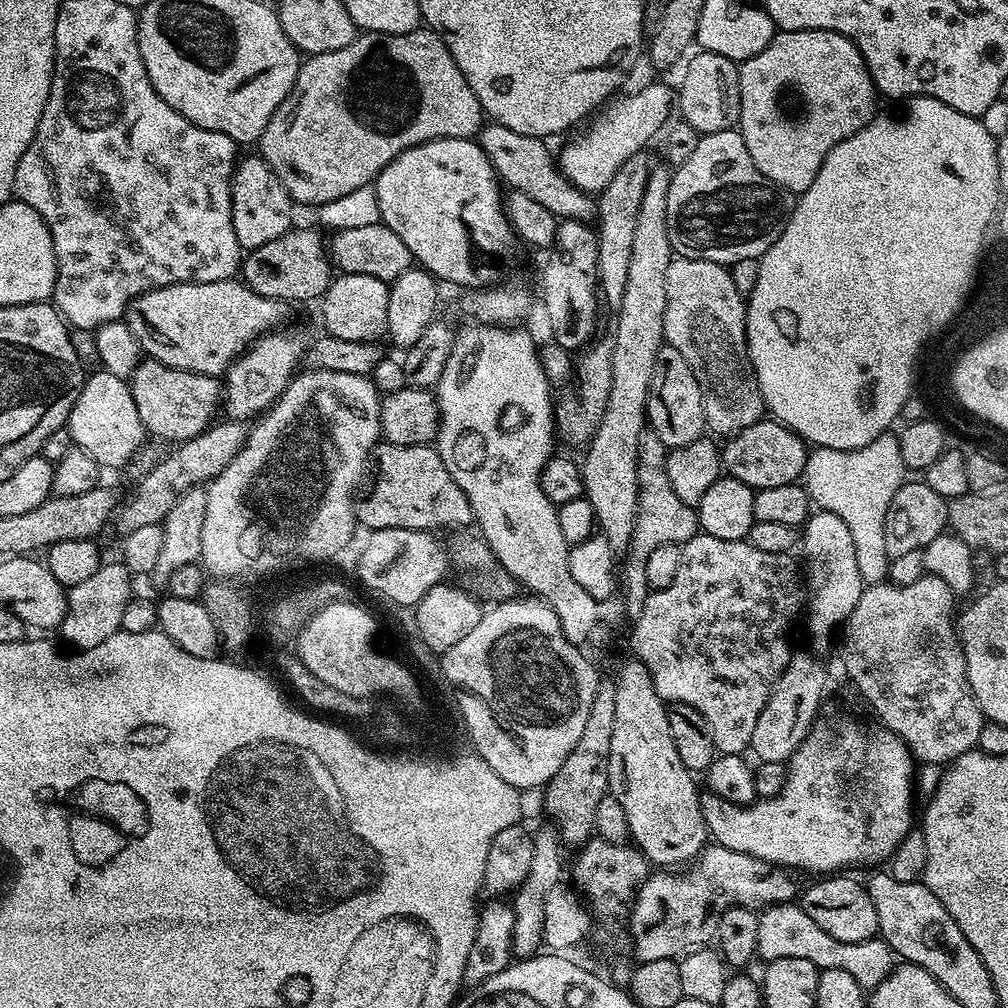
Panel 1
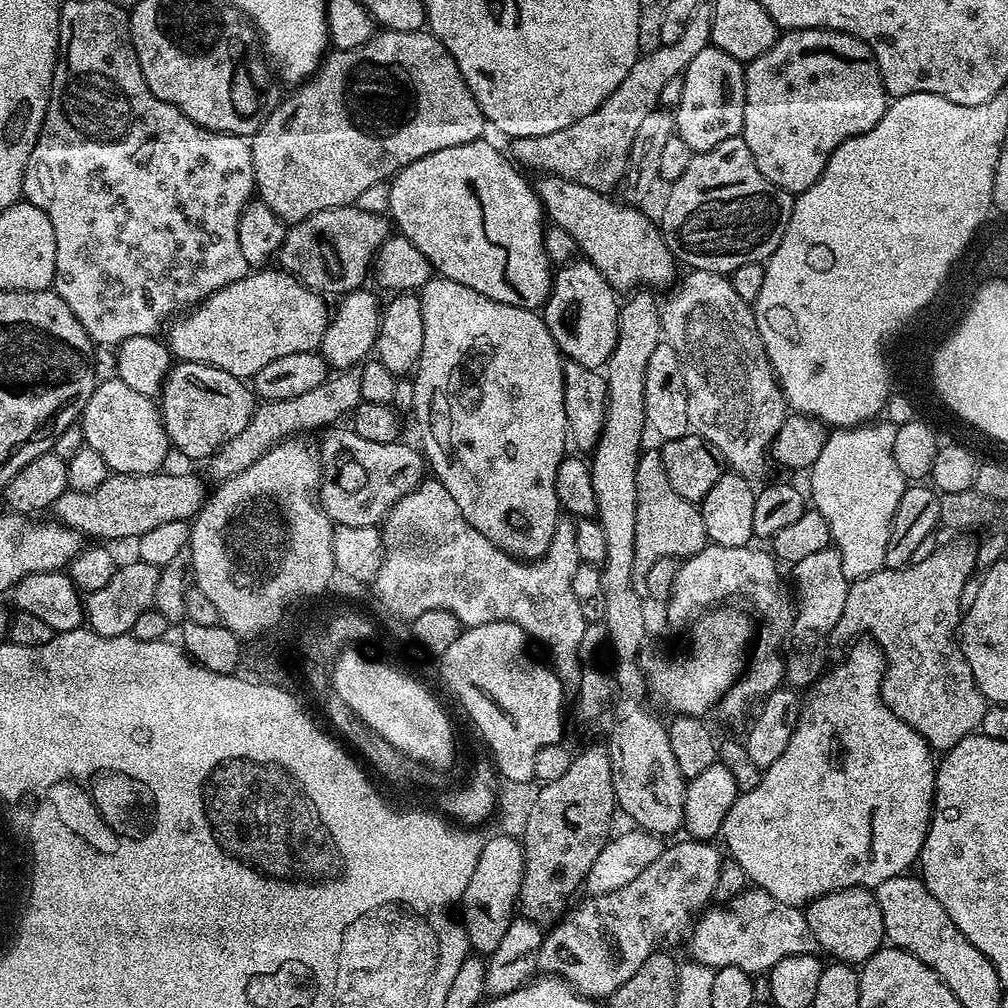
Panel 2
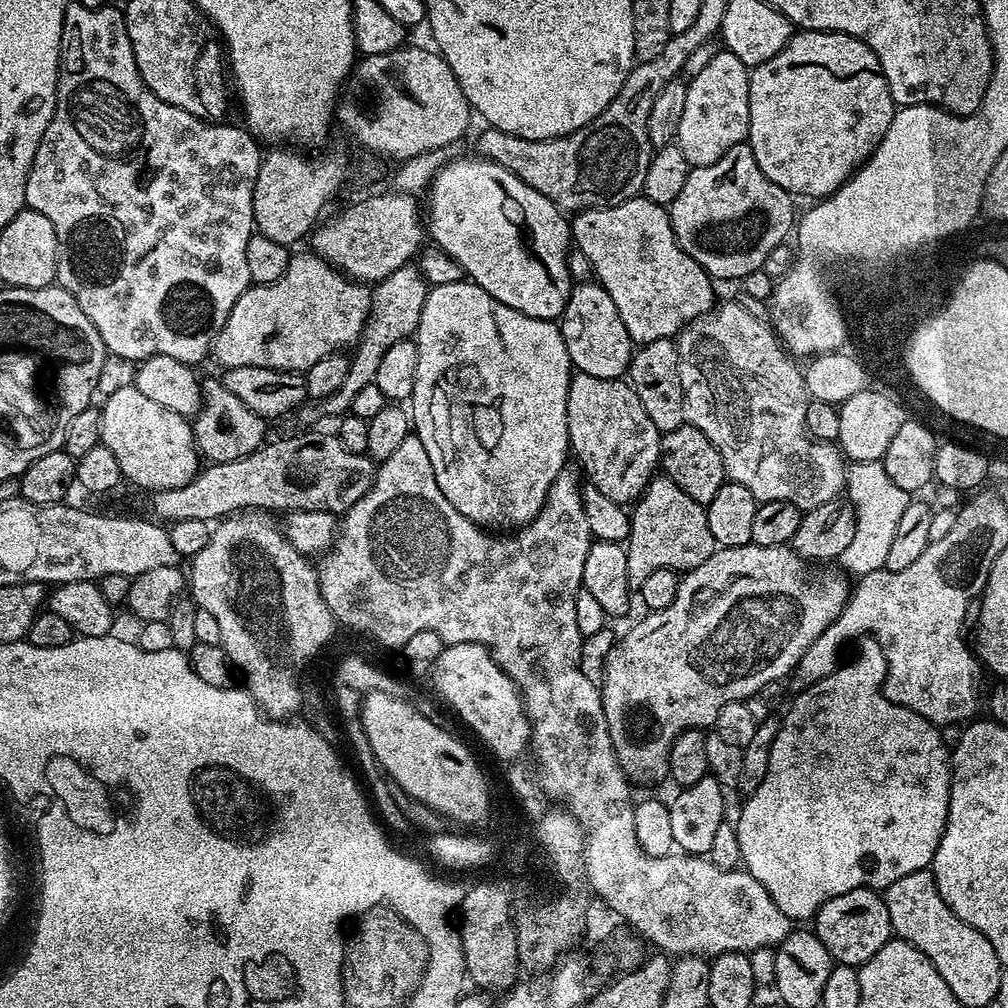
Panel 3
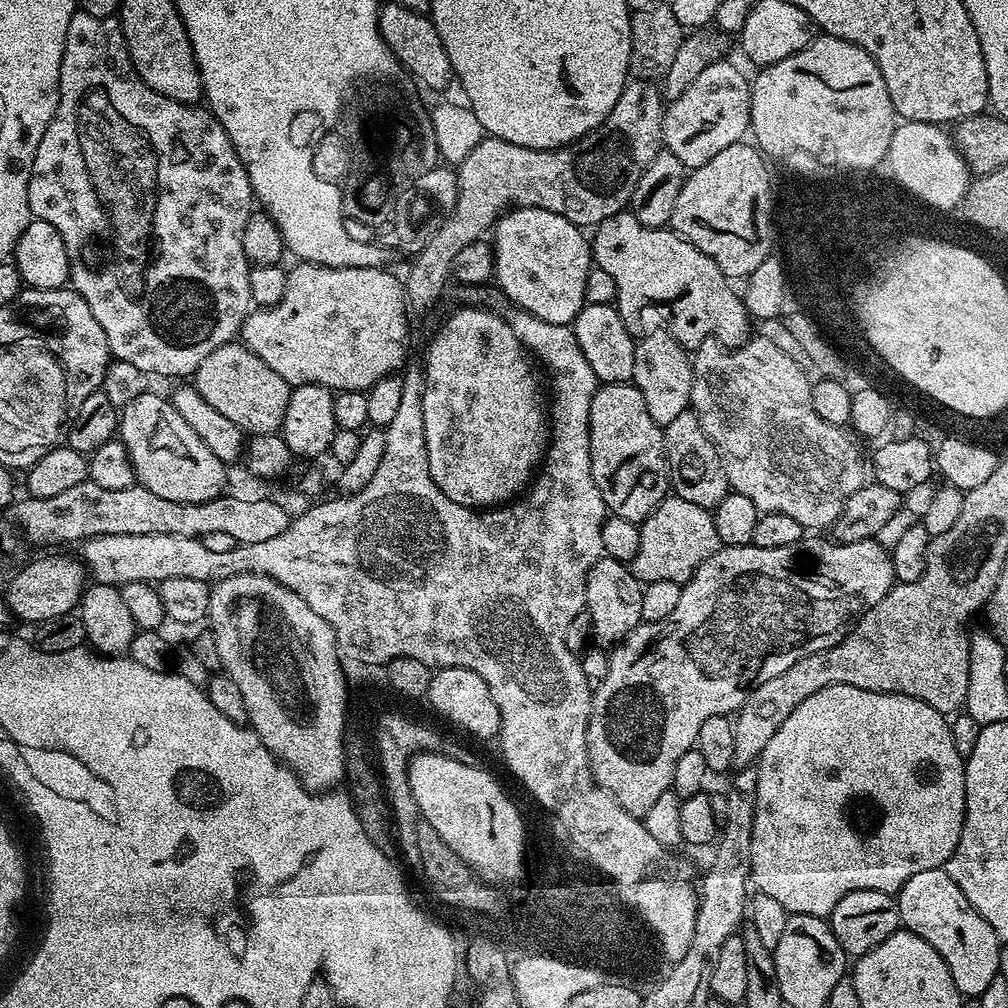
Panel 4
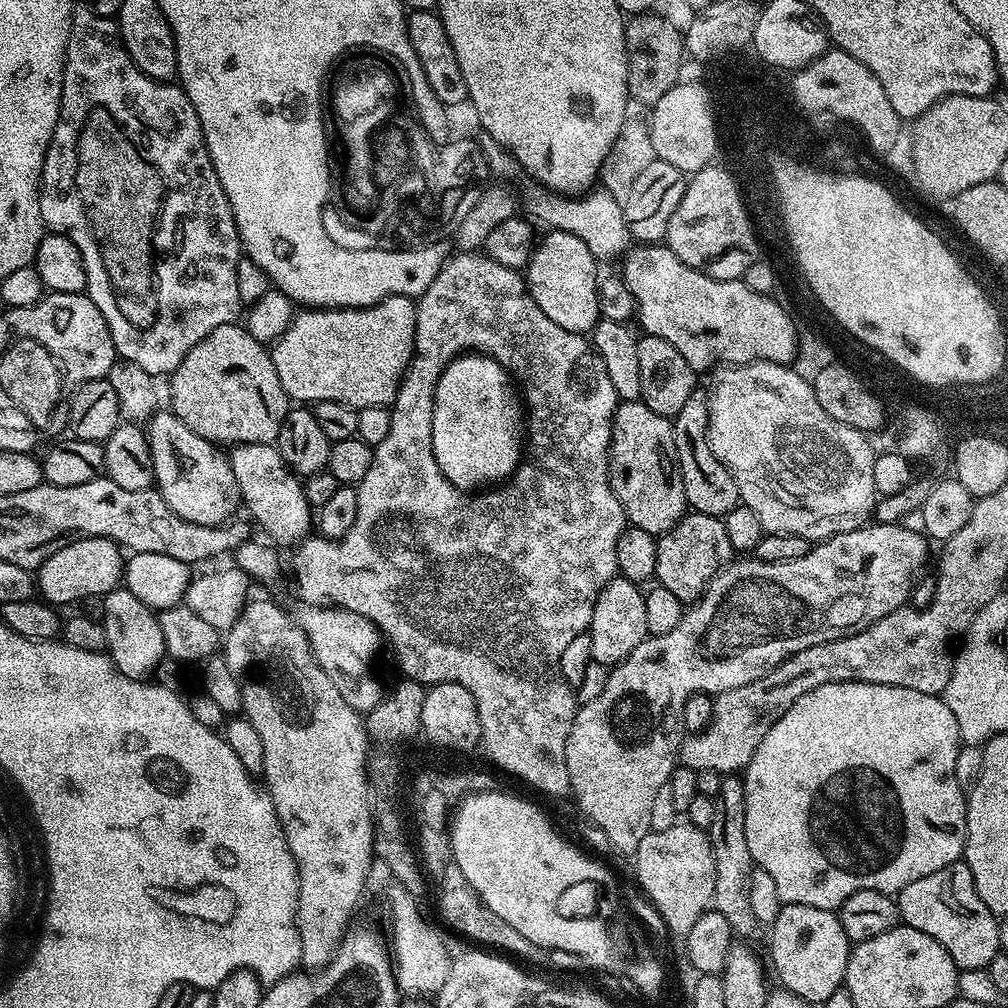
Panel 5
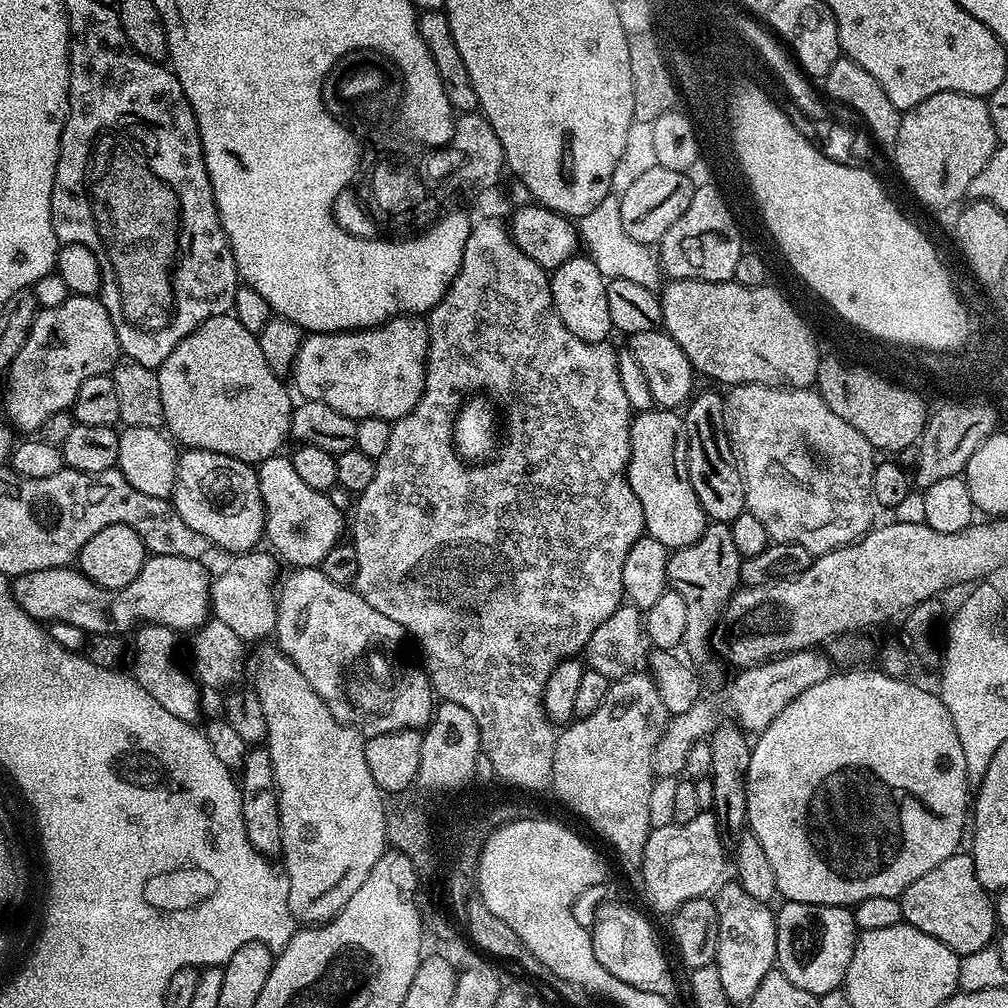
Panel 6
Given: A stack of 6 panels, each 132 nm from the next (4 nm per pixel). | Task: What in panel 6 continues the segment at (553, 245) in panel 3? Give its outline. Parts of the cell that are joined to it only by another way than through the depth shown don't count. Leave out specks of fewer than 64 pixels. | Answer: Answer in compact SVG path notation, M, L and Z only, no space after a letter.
M577 254L571 256L566 262L562 262L562 266L555 268L550 279L552 281L552 301L566 326L566 330L570 330L570 334L574 334L591 344L605 343L609 339L608 335L613 335L614 329L610 318L610 305L606 303L608 281L600 273L598 266L594 266L594 262L589 260L587 255Z

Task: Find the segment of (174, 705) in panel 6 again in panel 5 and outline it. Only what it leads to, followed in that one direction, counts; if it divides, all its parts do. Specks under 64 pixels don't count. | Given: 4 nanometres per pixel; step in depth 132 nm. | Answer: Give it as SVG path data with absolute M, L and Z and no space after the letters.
M117 586L103 597L104 648L106 655L112 659L113 666L126 678L148 680L165 659L164 639L159 615L148 608L127 587Z

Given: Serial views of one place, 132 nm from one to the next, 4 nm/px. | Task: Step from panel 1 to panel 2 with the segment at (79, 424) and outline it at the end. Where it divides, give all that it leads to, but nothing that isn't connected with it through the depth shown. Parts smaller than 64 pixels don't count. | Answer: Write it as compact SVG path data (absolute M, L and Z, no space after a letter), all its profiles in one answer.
M114 379L101 380L97 383L90 402L86 402L84 407L82 427L85 445L98 450L98 454L106 458L106 466L113 473L126 476L150 476L165 467L164 459L168 456L168 450L170 451L170 443L167 431L164 429L161 411L154 403L153 397L138 394L138 390L130 390L126 382Z

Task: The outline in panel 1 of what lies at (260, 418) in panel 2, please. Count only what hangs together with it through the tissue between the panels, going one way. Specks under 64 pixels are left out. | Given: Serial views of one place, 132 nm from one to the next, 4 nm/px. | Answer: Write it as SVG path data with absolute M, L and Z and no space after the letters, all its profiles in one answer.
M228 418L225 421L225 424L213 423L198 436L184 443L177 443L174 448L176 452L170 453L165 460L164 457L157 459L156 465L135 481L136 489L133 490L128 505L119 509L114 520L114 528L116 524L120 534L138 530L138 526L163 525L166 514L182 494L192 488L207 485L215 476L222 474L222 470L226 470L230 462L234 462L236 455L244 448L250 428L243 420Z

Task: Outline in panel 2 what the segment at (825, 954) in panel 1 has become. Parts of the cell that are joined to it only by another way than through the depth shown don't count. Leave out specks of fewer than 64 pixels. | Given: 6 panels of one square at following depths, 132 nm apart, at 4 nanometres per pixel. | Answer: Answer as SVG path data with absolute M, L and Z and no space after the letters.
M757 888L743 889L736 895L725 908L709 907L697 919L690 933L691 959L714 969L738 966L753 974L762 974L782 962L782 958L817 951L816 939L810 934L801 909Z

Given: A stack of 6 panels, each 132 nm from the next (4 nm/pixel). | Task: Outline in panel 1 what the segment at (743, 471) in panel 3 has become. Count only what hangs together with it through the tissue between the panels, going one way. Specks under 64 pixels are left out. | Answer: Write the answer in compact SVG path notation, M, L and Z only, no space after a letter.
M676 256L670 262L666 270L666 314L664 315L664 339L667 347L678 350L682 358L694 370L694 378L698 378L698 386L702 390L702 406L704 407L704 423L709 433L715 434L720 438L734 436L736 433L746 430L746 426L754 426L765 415L764 399L760 397L760 387L756 381L756 375L752 373L752 364L748 361L748 341L746 340L746 330L744 329L744 313L746 311L745 297L741 296L736 286L731 271L725 265L718 262L706 262L698 258L686 258L685 256Z

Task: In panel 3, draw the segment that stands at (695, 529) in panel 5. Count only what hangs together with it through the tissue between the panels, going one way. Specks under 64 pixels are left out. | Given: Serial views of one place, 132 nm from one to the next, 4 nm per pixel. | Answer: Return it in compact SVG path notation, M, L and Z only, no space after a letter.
M657 474L652 477L639 500L631 505L630 515L626 570L633 589L639 590L642 582L646 582L646 574L654 574L654 570L683 574L702 566L702 562L709 560L717 550L714 534L710 534L707 507L694 502L694 498L668 476Z

